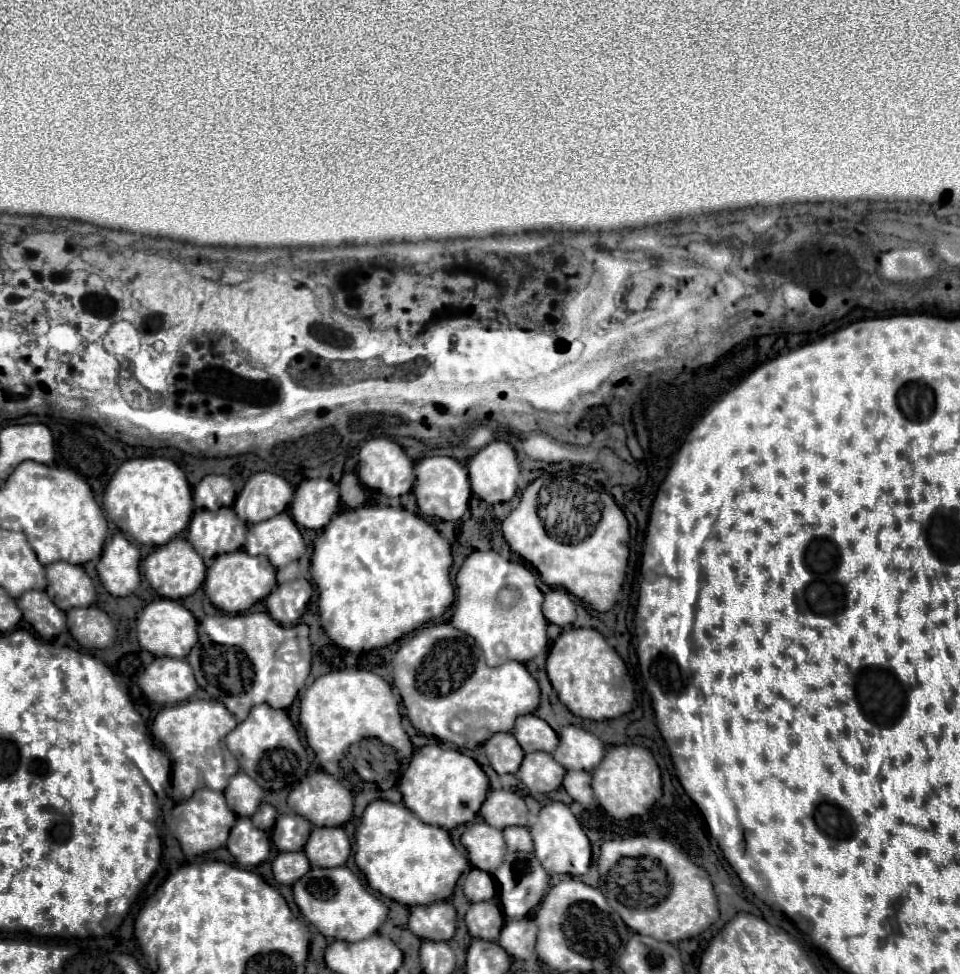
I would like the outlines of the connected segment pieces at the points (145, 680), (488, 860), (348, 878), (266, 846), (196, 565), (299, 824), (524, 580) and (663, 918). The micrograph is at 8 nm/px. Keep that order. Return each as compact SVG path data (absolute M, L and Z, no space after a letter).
M155 658L137 676L143 694L159 704L183 702L197 690L191 666L179 658Z
M477 813L475 819L467 824L467 830L461 834L461 844L467 848L471 866L493 872L503 862L507 854L507 846L503 840L503 832L491 828L483 816Z
M311 868L307 876L293 884L293 898L305 920L311 922L325 938L359 942L373 936L387 918L387 906L369 894L359 878L347 868Z
M237 818L227 842L229 852L241 866L257 866L267 860L271 844L269 836L255 828L249 818Z
M175 538L171 542L159 546L153 554L149 554L145 558L143 570L145 570L145 578L151 584L151 588L159 596L171 598L171 600L179 600L179 598L191 596L205 580L203 558L195 552L195 548L191 548L191 544L185 538Z
M279 814L275 820L275 828L271 830L271 840L277 846L277 850L303 850L303 844L307 842L311 834L309 820L303 820L303 816L295 814Z
M475 550L461 564L455 576L455 584L457 584L457 604L451 616L451 624L479 644L489 666L499 666L505 660L517 660L525 664L535 656L539 656L543 650L547 650L549 622L541 612L544 595L537 588L537 576L529 566L525 566L519 560L507 560L495 550Z
M641 836L609 840L601 844L597 866L603 878L603 892L607 902L637 934L645 934L655 940L667 940L671 944L699 936L719 918L717 896L713 892L709 876L705 870L695 866L679 848L661 838L653 840L651 856L629 858L637 852L637 848L639 854L645 854L645 844L649 842L641 842Z

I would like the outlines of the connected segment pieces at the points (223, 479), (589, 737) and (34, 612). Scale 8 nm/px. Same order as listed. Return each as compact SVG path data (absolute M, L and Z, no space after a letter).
M209 474L193 488L195 508L216 511L223 506L233 506L235 486L227 476Z
M565 726L559 734L559 740L559 748L553 752L553 756L559 760L559 764L563 764L565 770L589 772L605 754L603 742L579 726Z
M29 590L21 598L17 598L17 604L23 612L23 620L33 626L33 630L45 638L51 640L65 632L67 624L67 612L59 610L43 590Z

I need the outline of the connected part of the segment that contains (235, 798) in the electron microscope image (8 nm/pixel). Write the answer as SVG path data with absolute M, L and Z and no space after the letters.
M237 772L225 788L225 798L229 808L237 816L253 816L253 812L261 804L263 790L245 772Z

